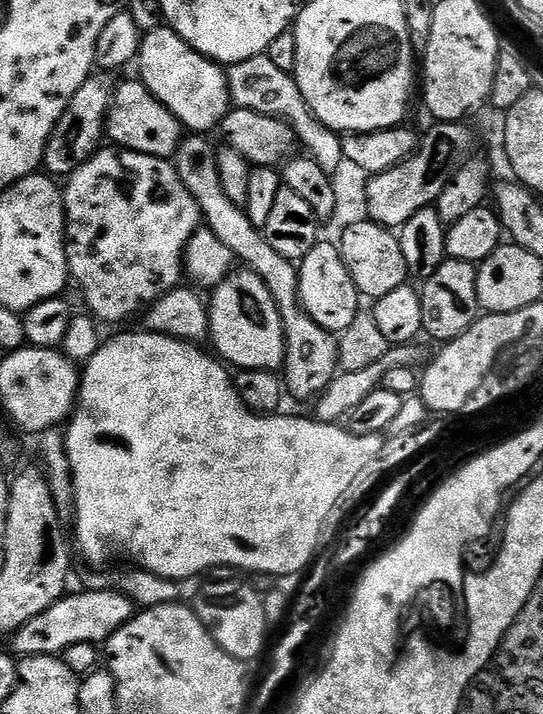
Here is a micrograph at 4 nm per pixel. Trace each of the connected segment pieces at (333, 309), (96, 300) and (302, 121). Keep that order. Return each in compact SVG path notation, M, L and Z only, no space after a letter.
M318 242L306 258L299 261L300 274L300 306L305 314L318 322L318 326L325 328L327 332L339 334L354 322L354 318L362 310L362 297L357 292L350 274L340 257L339 247L335 243Z
M108 146L97 151L96 155L90 157L85 164L80 164L67 177L62 188L64 198L64 249L68 259L68 270L74 284L80 287L80 292L84 295L84 300L88 303L87 311L91 313L97 321L105 320L108 324L120 324L123 320L128 320L131 316L139 317L149 306L156 303L160 297L164 296L171 288L177 287L185 275L184 252L188 248L190 238L195 234L196 229L201 227L202 217L198 202L182 186L182 178L178 178L175 167L168 160L160 160L156 156L147 156L141 152L130 152L127 150L117 150Z
M268 55L246 58L242 62L231 65L226 72L228 78L228 98L235 107L242 110L254 110L263 116L273 116L285 120L294 130L297 141L303 151L322 166L329 174L336 170L338 162L344 159L343 139L331 132L317 116L306 106L306 98L302 98L302 90L298 90L296 77L286 70L278 70Z

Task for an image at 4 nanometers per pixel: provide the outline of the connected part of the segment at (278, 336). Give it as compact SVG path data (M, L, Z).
M247 270L229 272L226 279L211 289L207 306L210 344L216 347L215 355L221 361L236 370L249 368L271 372L283 369L288 345L284 337L284 323L262 278Z

